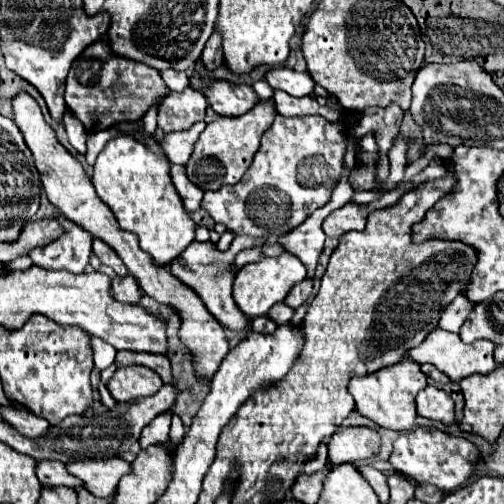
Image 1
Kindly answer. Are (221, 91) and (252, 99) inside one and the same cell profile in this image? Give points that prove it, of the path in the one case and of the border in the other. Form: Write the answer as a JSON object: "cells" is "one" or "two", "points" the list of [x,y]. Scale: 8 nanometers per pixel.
{"cells":"one","points":[[221,92],[244,104]]}

